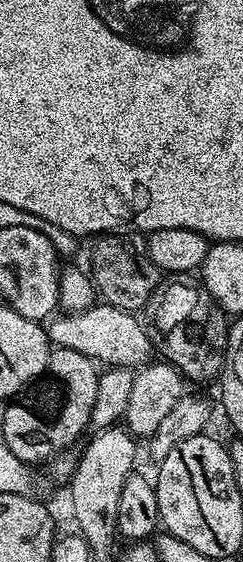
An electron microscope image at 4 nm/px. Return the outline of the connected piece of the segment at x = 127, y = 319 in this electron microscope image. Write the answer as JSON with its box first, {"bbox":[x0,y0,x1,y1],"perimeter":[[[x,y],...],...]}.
{"bbox":[48,302,156,370],"perimeter":[[[96,302],[82,312],[55,315],[49,321],[48,335],[53,347],[71,348],[102,366],[137,370],[143,364],[151,363],[156,352],[149,331],[135,313],[125,312],[105,302]]]}

